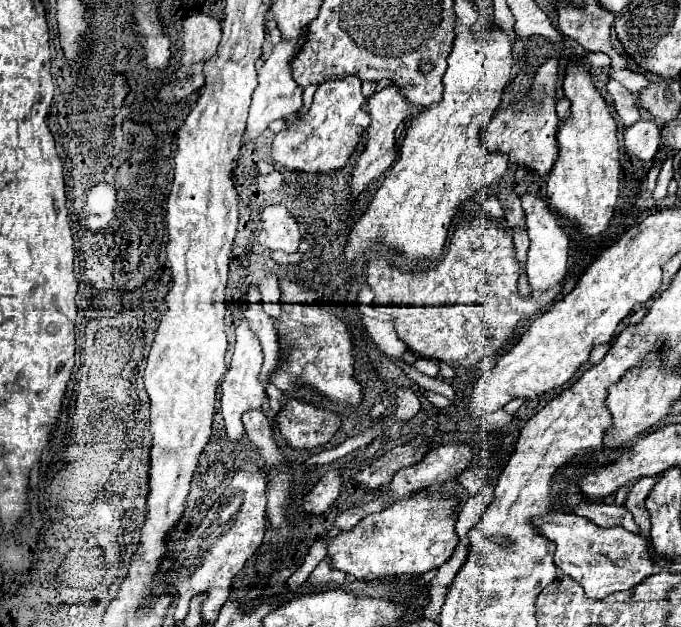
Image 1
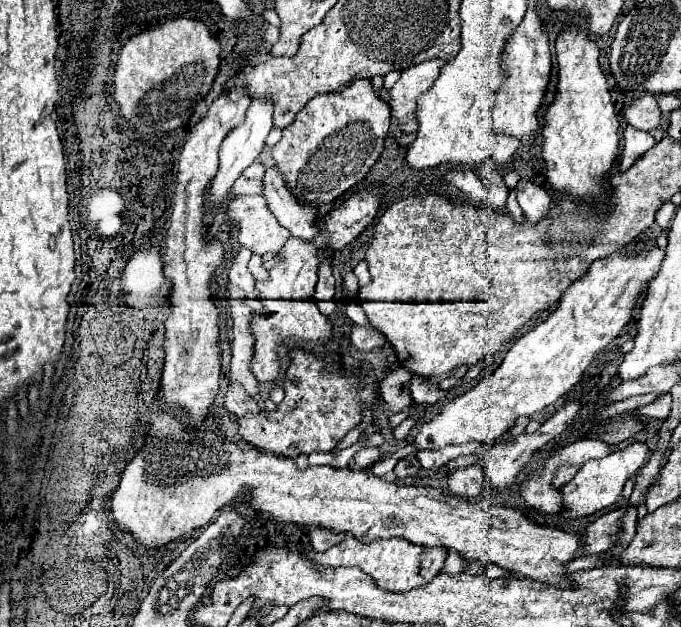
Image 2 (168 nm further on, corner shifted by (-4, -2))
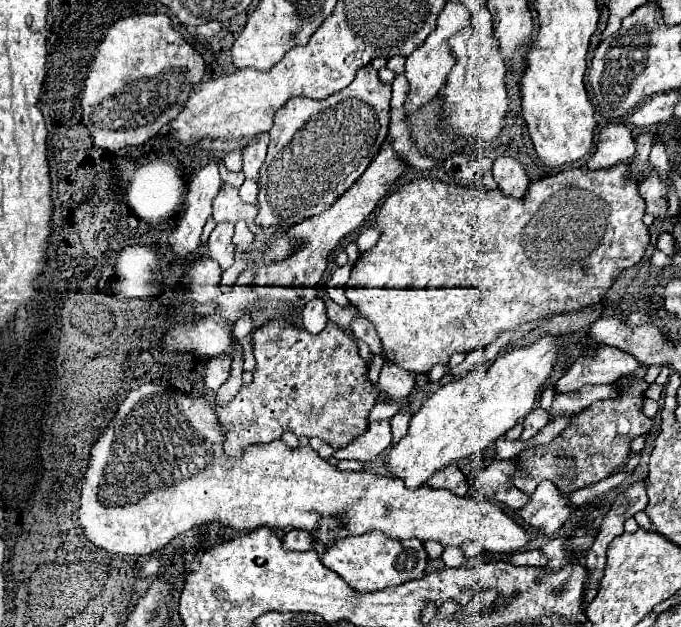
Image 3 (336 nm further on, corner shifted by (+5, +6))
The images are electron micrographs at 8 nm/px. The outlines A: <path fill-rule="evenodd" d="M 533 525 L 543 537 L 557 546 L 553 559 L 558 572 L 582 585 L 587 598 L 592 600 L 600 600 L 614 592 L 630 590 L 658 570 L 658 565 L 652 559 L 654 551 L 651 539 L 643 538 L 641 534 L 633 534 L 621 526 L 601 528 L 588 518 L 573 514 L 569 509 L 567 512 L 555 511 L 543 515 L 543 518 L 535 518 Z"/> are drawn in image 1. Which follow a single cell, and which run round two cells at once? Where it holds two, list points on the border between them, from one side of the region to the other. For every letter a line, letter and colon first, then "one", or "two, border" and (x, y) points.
A: one

